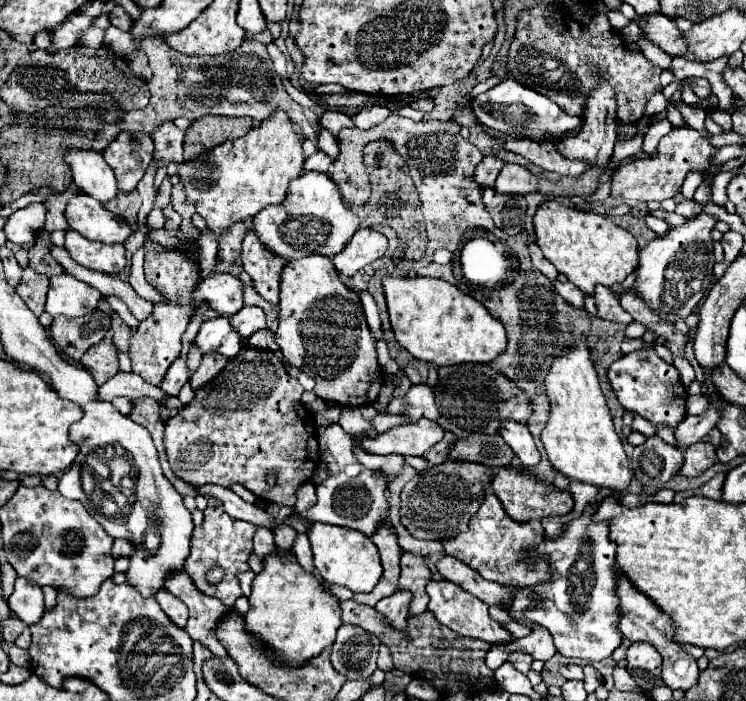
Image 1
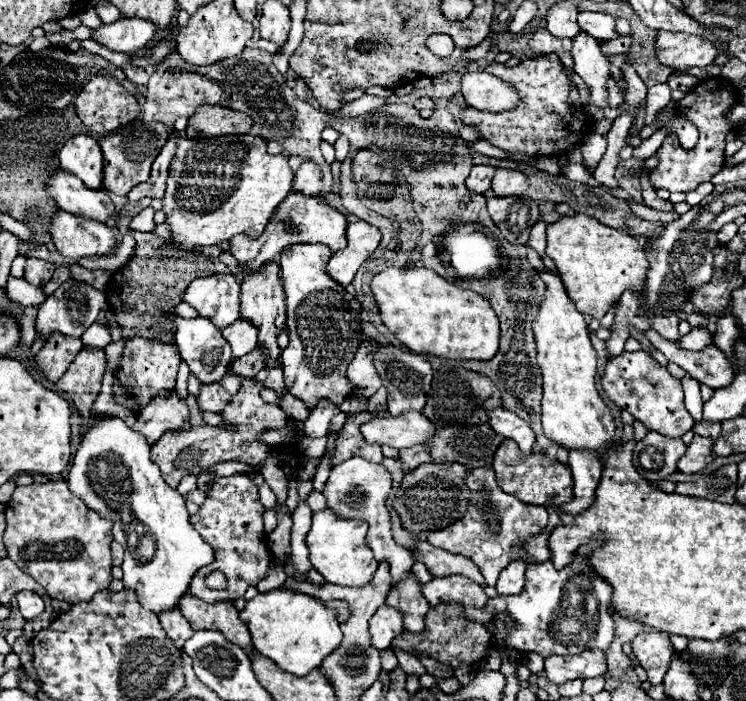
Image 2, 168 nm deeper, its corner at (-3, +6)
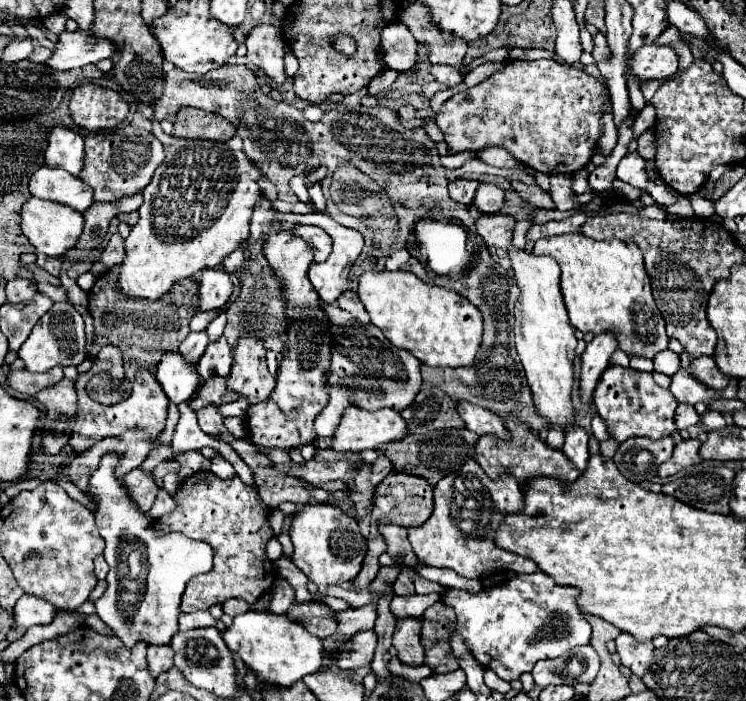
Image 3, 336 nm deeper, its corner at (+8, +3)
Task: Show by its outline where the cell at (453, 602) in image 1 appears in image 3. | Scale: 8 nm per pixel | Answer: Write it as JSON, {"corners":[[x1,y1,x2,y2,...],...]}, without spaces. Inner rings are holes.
{"corners":[[428,593,428,595,406,595,406,597,394,597,390,603,390,609,396,617,422,617,422,613,440,601,440,593]]}

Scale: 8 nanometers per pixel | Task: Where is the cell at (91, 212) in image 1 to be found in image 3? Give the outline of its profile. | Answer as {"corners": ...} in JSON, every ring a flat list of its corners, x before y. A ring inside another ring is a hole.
{"corners":[[40,167,30,179,30,193,44,201,54,201,60,205,68,205,78,213,86,213,94,203,92,187,88,187,82,179,68,175,62,169]]}

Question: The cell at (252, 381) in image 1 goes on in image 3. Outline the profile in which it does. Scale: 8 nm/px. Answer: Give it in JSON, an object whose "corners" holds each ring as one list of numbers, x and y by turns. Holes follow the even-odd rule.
{"corners":[[136,467,132,469,126,477,124,477,124,483,128,483,128,489,132,491,138,507,142,511,148,511,160,491,160,487,156,485,156,479,152,477,152,473]]}

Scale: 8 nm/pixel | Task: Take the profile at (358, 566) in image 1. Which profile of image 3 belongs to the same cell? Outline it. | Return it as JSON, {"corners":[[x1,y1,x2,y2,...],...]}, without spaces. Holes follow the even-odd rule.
{"corners":[[322,503,306,505,292,519,290,539,294,545,294,565,302,569,306,577,318,587,350,583,360,573,366,555,366,539,360,533,358,521,346,515,340,507]]}

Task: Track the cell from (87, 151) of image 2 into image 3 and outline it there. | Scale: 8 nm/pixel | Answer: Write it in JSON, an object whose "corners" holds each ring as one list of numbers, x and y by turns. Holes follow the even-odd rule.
{"corners":[[54,127,44,155,48,167,58,167,74,177,80,177,84,167,84,139,68,127]]}

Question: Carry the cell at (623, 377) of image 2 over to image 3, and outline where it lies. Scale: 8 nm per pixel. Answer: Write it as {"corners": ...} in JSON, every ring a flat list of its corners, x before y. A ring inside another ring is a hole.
{"corners":[[608,365,594,389,592,401,598,415,608,423,610,435,620,443,630,437,662,439,678,431,674,423,674,411,678,407,678,401,668,389,656,385,652,373,636,371,632,367]]}

